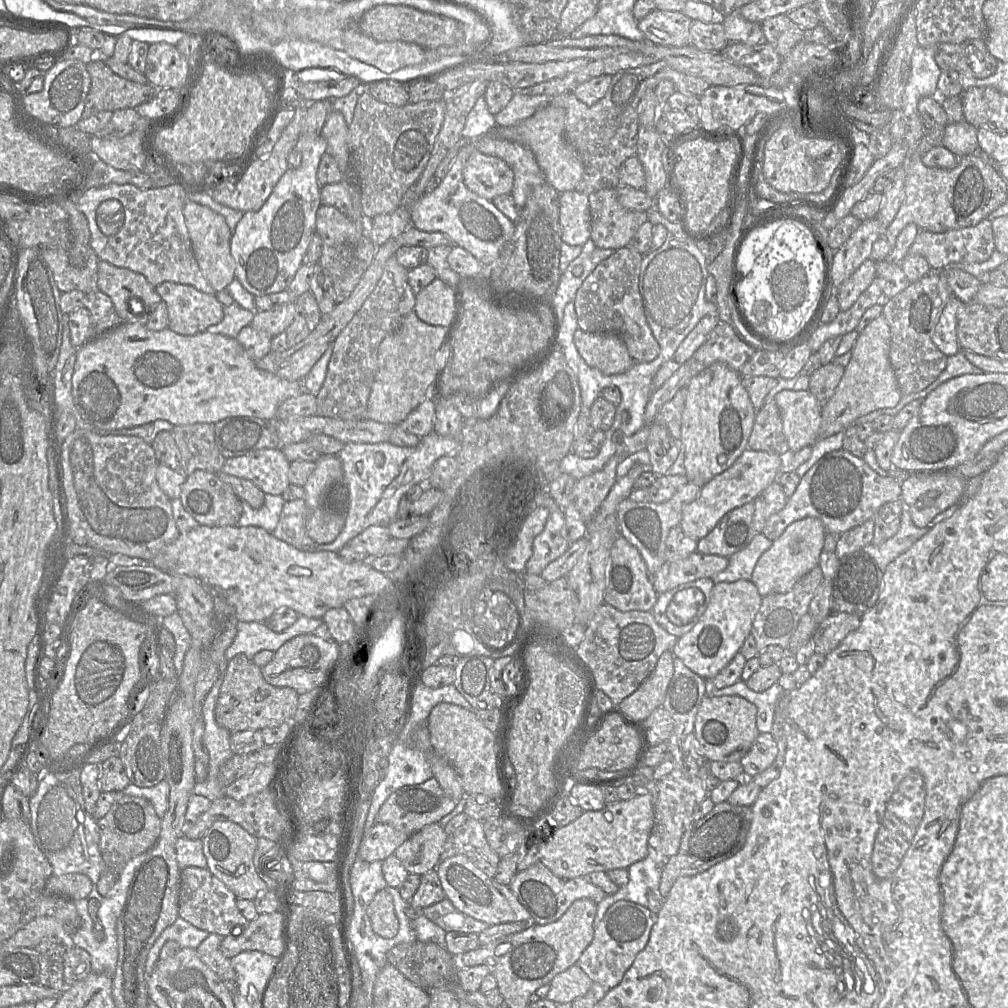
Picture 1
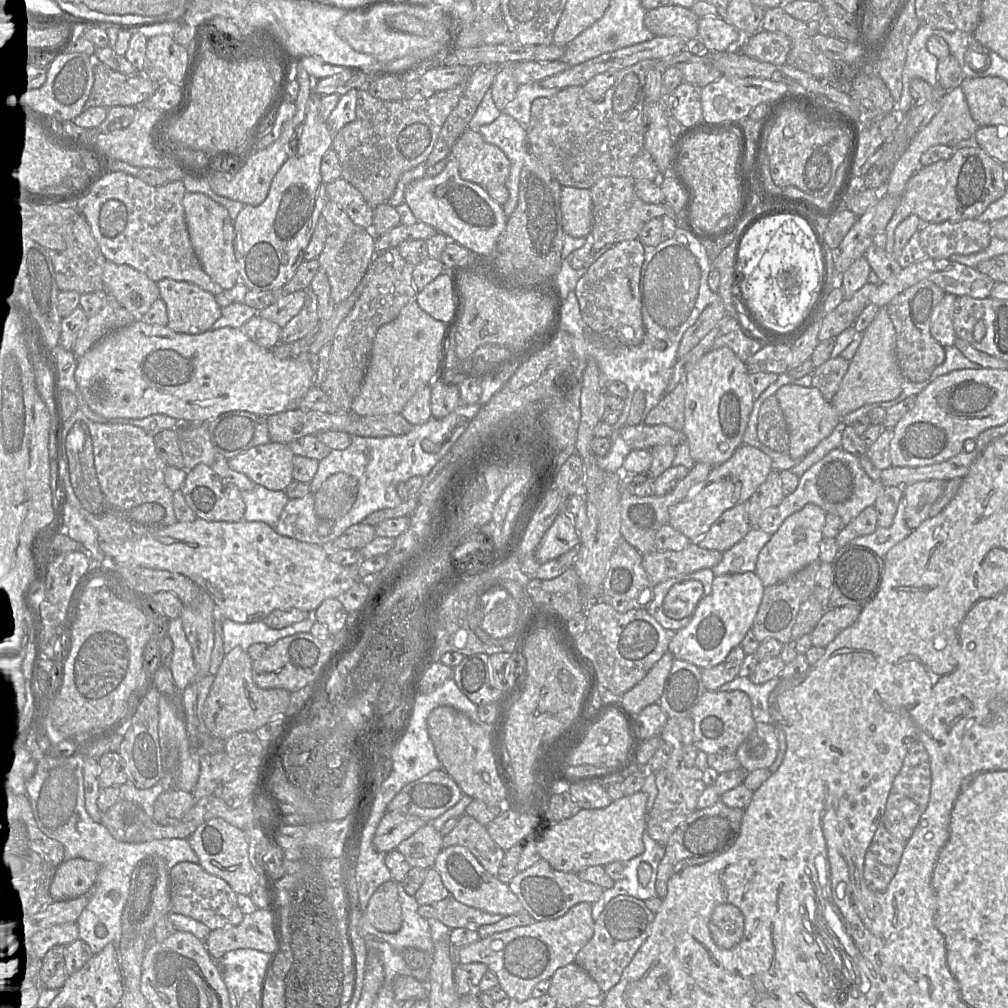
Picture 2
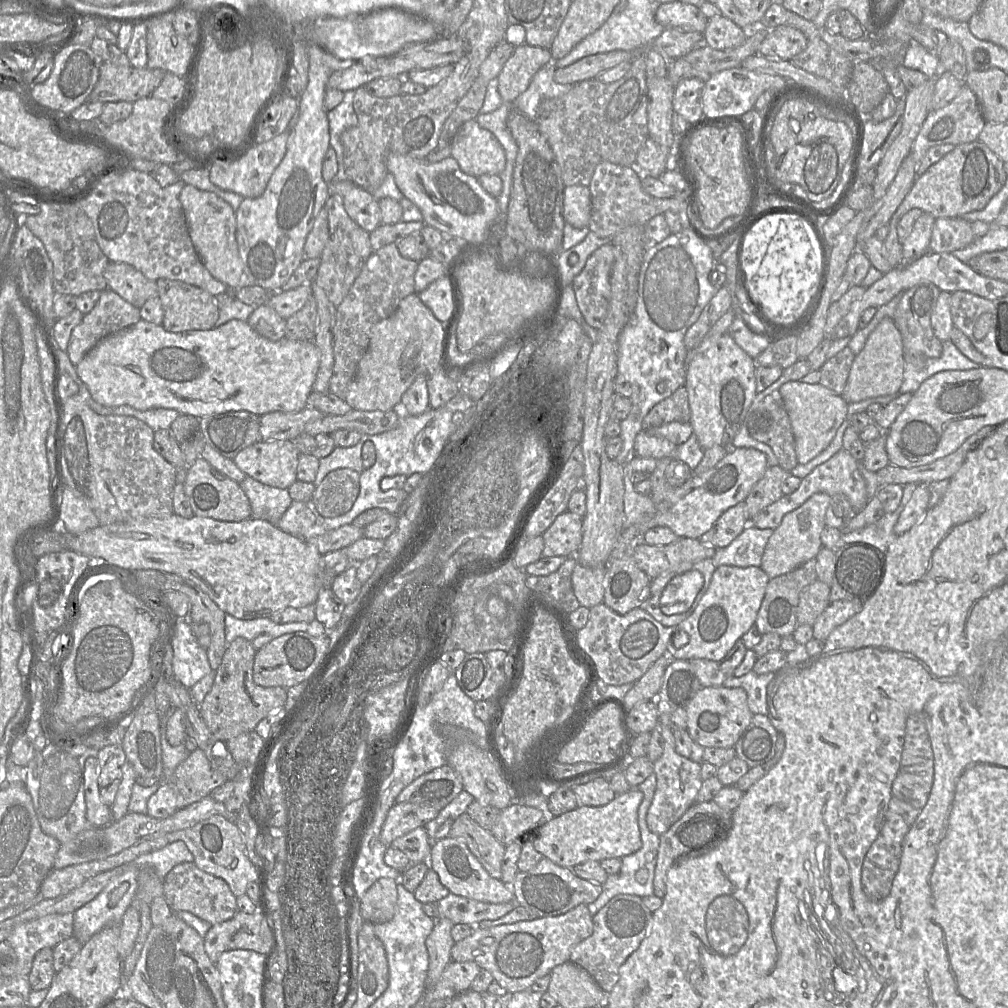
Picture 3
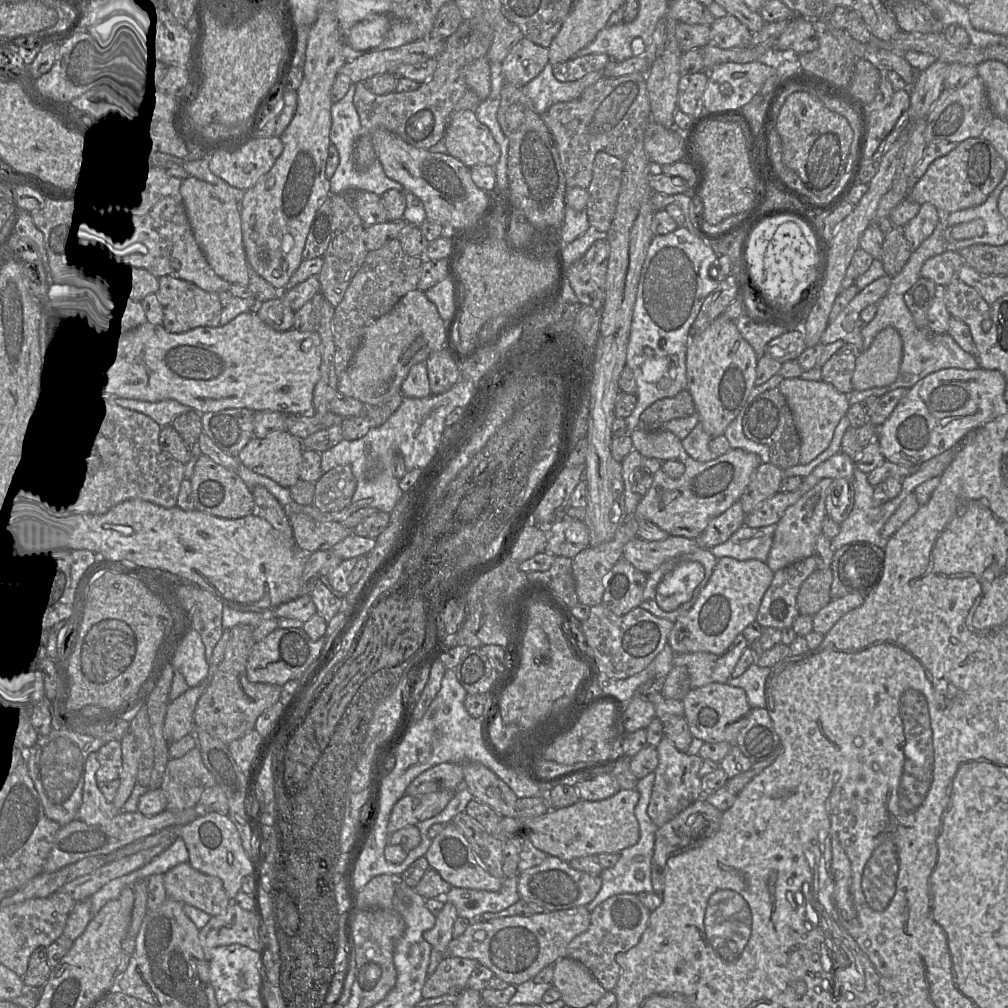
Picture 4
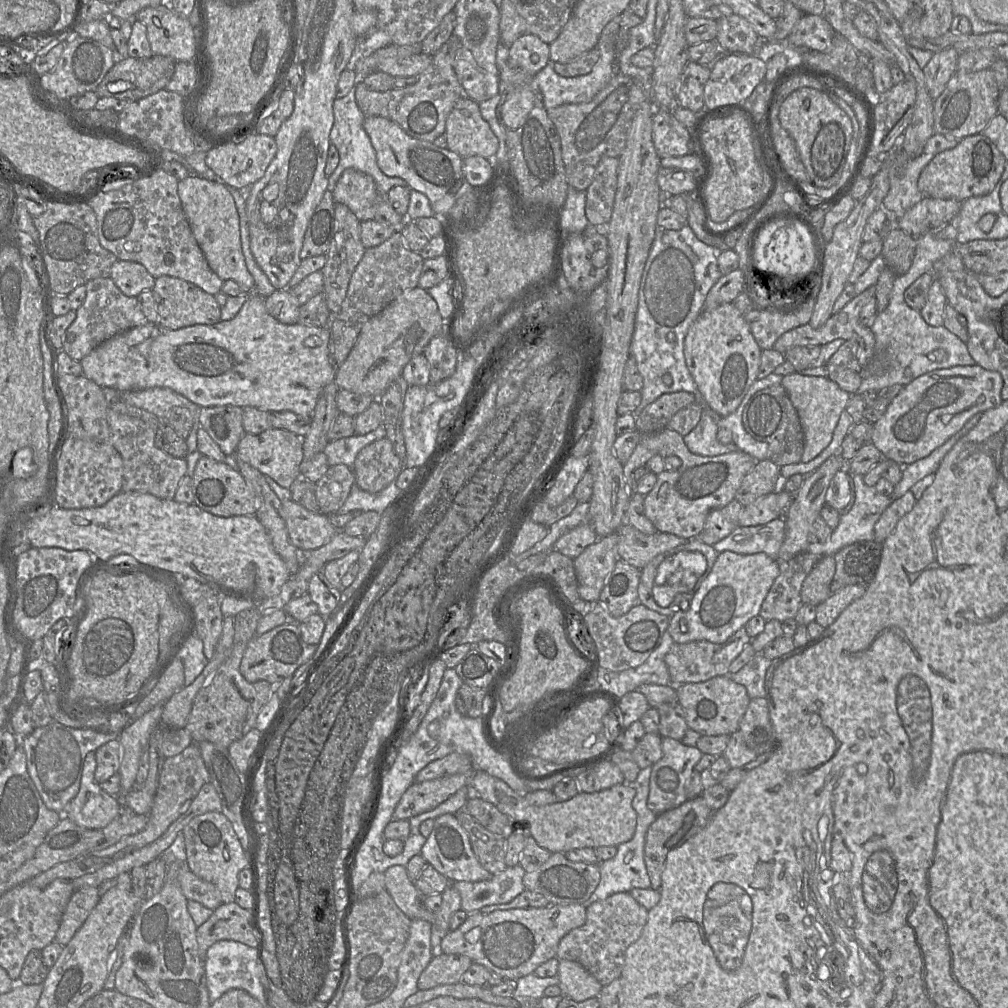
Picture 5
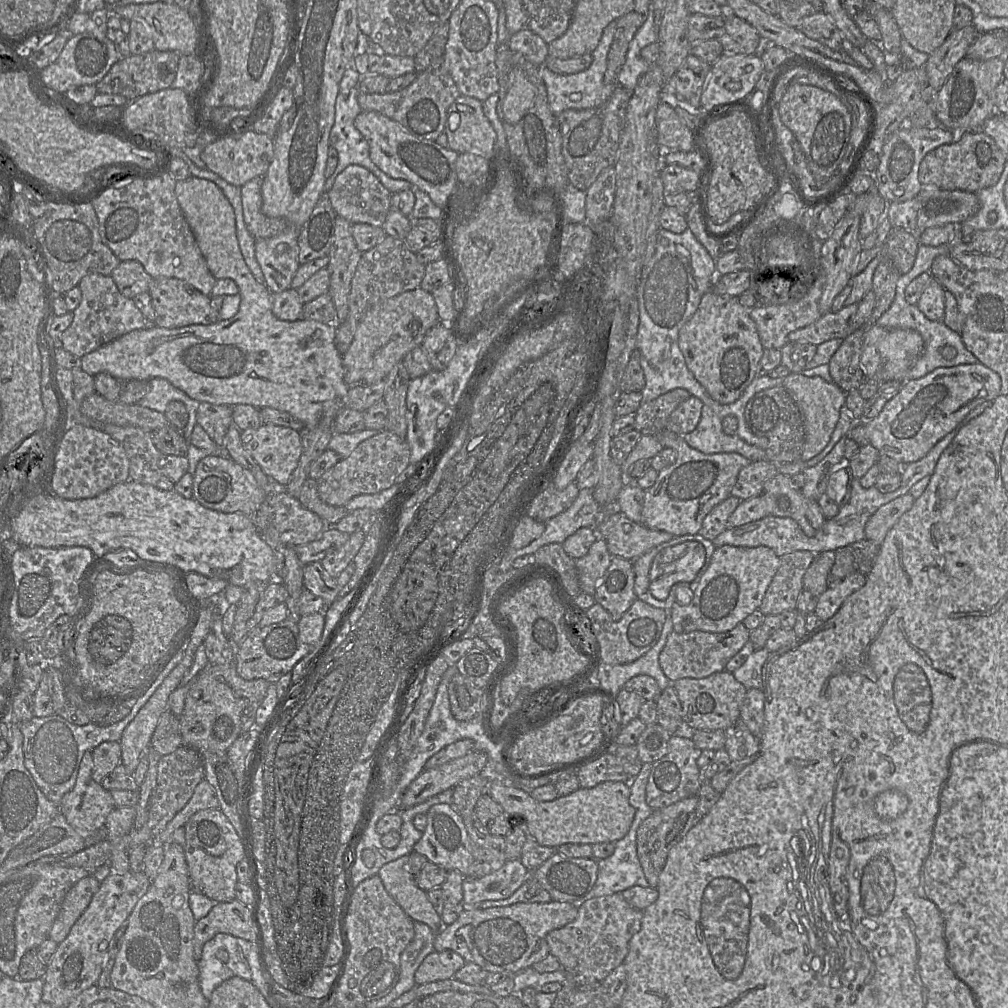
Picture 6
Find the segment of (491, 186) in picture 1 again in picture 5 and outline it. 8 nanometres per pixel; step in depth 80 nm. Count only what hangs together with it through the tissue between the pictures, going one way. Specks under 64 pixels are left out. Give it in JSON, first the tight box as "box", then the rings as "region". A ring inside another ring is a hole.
{"box":[445,97,498,161],"region":[[[461,97],[445,124],[447,148],[462,158],[481,156],[490,161],[498,151],[498,139],[483,119],[479,103]]]}

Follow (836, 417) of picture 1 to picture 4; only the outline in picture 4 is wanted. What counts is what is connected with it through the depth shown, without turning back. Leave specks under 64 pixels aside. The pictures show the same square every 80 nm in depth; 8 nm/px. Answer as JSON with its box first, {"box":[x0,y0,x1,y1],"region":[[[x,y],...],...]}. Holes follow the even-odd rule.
{"box":[852,327,903,391],"region":[[[893,327],[881,330],[868,349],[856,358],[852,385],[855,391],[863,391],[892,384],[898,377],[903,355],[903,343],[898,331]]]}

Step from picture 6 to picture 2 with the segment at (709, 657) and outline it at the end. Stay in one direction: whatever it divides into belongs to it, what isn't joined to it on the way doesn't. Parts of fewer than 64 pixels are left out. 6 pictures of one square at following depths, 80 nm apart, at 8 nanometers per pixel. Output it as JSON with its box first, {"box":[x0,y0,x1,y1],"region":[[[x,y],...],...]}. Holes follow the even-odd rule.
{"box":[701,645,745,690],"region":[[[738,645],[729,652],[721,663],[713,667],[702,668],[701,678],[706,690],[718,690],[720,686],[736,678],[745,655],[742,646]]]}

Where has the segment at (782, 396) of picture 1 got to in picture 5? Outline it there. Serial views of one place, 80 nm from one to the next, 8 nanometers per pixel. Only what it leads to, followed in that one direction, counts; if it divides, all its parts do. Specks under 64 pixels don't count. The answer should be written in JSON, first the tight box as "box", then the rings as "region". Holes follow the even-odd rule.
{"box":[781,372,850,463],"region":[[[794,372],[783,376],[781,385],[796,409],[804,434],[804,451],[801,461],[806,463],[818,456],[831,442],[834,429],[850,395],[828,377],[804,376]]]}

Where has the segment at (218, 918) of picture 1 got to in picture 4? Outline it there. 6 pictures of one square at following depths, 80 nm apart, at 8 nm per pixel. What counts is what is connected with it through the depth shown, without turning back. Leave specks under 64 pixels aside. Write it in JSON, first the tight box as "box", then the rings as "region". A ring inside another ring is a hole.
{"box":[164,863,231,917],"region":[[[181,863],[164,874],[167,896],[183,905],[194,906],[211,917],[222,913],[231,903],[221,879]]]}

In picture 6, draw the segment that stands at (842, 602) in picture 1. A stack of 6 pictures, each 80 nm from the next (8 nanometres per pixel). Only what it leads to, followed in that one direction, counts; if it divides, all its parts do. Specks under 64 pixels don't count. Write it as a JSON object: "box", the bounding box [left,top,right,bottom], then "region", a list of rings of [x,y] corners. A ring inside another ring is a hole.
{"box":[827,539,880,586],"region":[[[863,539],[835,550],[835,562],[827,578],[828,586],[852,573],[860,572],[867,576],[879,554],[880,545]]]}

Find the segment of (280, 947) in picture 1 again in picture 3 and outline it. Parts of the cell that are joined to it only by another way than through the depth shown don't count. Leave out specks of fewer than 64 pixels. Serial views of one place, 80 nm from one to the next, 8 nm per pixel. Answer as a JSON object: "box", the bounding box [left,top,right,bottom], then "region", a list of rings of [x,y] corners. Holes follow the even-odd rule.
{"box":[203,909,274,964],"region":[[[263,909],[254,914],[238,910],[230,920],[212,925],[203,937],[203,943],[214,964],[223,952],[236,949],[269,956],[274,950],[270,918]]]}

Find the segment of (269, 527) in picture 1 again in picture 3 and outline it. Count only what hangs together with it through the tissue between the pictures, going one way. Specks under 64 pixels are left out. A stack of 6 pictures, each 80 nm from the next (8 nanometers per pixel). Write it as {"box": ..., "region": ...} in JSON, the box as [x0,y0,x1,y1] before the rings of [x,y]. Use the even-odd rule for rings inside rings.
{"box":[239,476,292,525],"region":[[[246,476],[239,483],[251,505],[251,517],[277,525],[292,503],[288,489],[280,489],[260,483]]]}

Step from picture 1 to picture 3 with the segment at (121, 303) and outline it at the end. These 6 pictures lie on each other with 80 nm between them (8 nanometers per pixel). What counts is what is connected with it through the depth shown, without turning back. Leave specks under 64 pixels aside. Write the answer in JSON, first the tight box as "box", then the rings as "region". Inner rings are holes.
{"box":[103,262,158,309],"region":[[[109,262],[103,272],[107,288],[140,309],[145,302],[158,296],[156,281],[147,279],[127,263]]]}

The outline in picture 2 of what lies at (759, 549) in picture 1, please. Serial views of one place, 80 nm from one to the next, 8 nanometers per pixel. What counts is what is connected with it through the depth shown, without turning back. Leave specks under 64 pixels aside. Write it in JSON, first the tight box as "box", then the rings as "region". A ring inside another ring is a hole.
{"box":[711,527,771,576],"region":[[[751,527],[738,543],[722,553],[722,560],[711,568],[714,576],[755,572],[758,555],[771,536],[759,527]]]}

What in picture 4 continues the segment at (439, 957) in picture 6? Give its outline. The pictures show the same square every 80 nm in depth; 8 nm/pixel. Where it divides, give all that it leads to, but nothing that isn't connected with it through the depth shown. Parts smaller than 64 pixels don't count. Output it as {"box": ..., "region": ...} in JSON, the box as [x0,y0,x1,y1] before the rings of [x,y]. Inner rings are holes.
{"box":[422,957,479,998],"region":[[[444,957],[422,988],[422,998],[434,998],[447,994],[459,994],[479,963],[474,959]]]}

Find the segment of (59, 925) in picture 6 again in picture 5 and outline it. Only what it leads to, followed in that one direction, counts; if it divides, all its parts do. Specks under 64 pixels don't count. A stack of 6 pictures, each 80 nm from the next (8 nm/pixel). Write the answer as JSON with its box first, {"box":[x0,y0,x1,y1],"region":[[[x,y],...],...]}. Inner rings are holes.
{"box":[54,887,99,945],"region":[[[86,887],[75,890],[62,915],[54,941],[67,945],[99,901],[99,889]]]}

